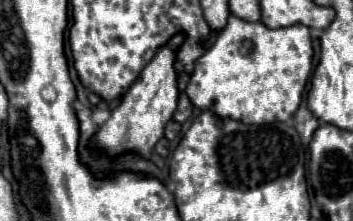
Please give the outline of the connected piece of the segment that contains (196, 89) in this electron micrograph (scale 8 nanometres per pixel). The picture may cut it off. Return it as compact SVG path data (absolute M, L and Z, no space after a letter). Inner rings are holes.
M229 16L227 26L217 34L217 40L195 62L187 96L201 110L213 110L221 118L239 120L243 124L269 124L289 120L303 98L305 84L312 74L313 48L309 28L293 24L287 28L271 30L263 22L247 22L237 16Z

